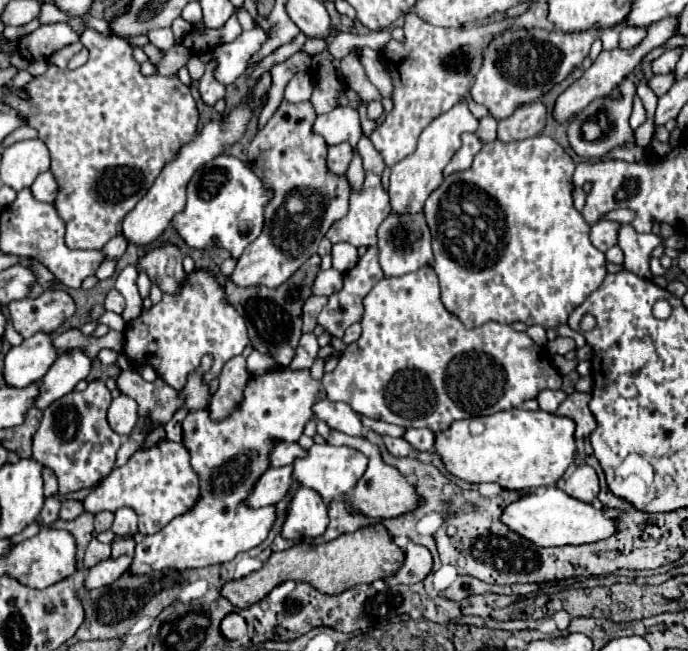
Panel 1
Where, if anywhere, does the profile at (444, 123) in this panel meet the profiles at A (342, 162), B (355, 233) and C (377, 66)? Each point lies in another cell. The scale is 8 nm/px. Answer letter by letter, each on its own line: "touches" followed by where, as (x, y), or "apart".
A: apart
B: touches (389, 200)
C: apart

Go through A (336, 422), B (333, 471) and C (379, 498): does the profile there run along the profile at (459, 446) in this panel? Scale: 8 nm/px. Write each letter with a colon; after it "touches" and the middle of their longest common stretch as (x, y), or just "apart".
A: apart
B: apart
C: apart

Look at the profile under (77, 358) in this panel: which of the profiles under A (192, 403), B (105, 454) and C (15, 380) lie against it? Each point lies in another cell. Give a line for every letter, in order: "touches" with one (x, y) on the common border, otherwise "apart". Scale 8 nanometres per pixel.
A: apart
B: touches (58, 398)
C: touches (50, 366)

